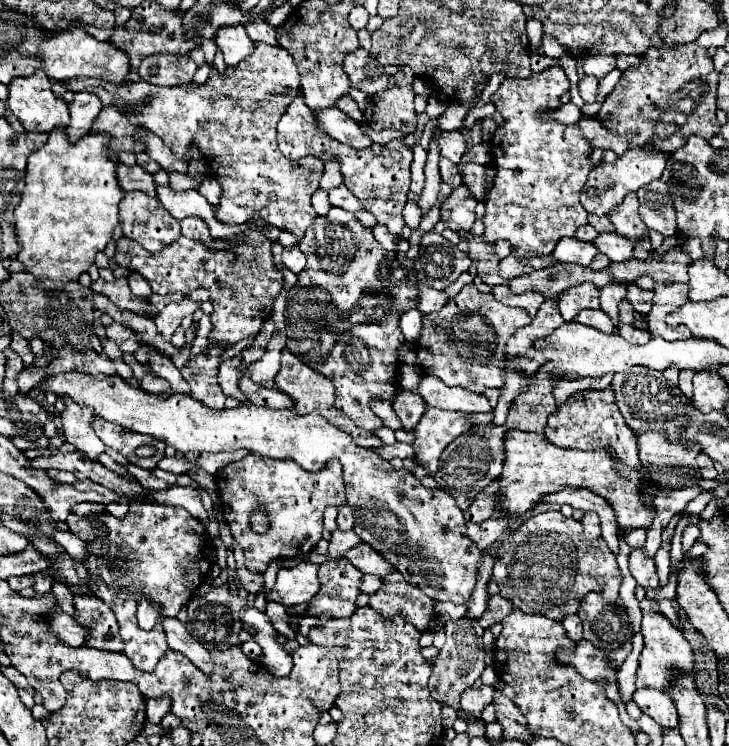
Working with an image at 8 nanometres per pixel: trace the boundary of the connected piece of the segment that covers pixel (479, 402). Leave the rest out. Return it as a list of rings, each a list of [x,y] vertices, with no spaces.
[[[425,374],[419,382],[417,392],[423,396],[427,406],[455,410],[455,412],[491,412],[491,406],[483,394],[475,394],[467,388],[445,386],[439,378]]]

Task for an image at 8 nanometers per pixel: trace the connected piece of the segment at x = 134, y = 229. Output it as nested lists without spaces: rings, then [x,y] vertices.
[[[125,192],[119,204],[123,236],[141,244],[147,252],[159,252],[181,236],[181,226],[163,208],[159,198],[143,192]]]

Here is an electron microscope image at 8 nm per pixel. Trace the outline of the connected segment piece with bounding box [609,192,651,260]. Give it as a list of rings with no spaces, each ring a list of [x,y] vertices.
[[[629,192],[625,196],[625,200],[615,206],[609,212],[609,218],[617,230],[619,236],[627,236],[633,244],[635,244],[635,258],[637,260],[647,260],[649,258],[649,248],[651,248],[651,240],[649,240],[649,230],[643,224],[643,220],[637,214],[639,202],[637,202],[637,194]]]

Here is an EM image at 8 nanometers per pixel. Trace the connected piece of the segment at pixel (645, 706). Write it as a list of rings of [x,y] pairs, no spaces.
[[[639,688],[633,694],[633,702],[643,714],[651,716],[661,728],[677,728],[677,712],[667,692],[653,688]]]

